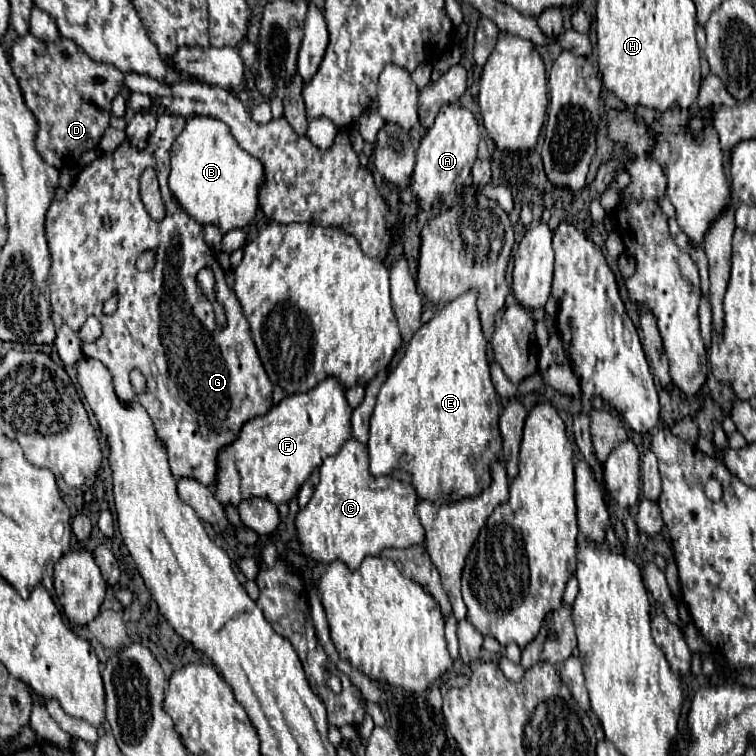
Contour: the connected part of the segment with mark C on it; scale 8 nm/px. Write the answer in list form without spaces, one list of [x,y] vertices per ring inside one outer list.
[[[349,439],[337,455],[331,455],[321,463],[313,497],[295,517],[301,553],[307,559],[325,565],[339,559],[351,571],[357,571],[367,555],[379,555],[389,547],[421,545],[423,527],[415,515],[417,501],[415,489],[409,483],[401,483],[393,477],[373,479],[369,475],[367,447]]]

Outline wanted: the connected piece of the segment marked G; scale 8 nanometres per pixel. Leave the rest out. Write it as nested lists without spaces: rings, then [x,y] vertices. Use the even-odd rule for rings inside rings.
[[[165,113],[159,117],[157,129],[147,137],[147,147],[137,149],[125,139],[111,155],[103,155],[87,165],[69,187],[65,199],[53,201],[47,211],[47,241],[51,251],[51,307],[55,313],[63,317],[63,321],[79,331],[85,323],[87,315],[95,315],[103,327],[103,333],[93,343],[83,343],[83,355],[101,361],[113,375],[113,389],[121,403],[139,401],[149,417],[153,419],[153,427],[163,447],[169,453],[169,467],[173,477],[179,481],[183,477],[193,477],[203,485],[215,483],[215,451],[223,447],[223,443],[231,443],[235,439],[235,431],[243,427],[247,419],[255,415],[265,415],[271,405],[273,383],[269,381],[263,363],[257,355],[257,347],[251,339],[249,323],[241,311],[241,305],[235,293],[225,283],[225,273],[219,267],[215,253],[203,241],[203,225],[199,225],[193,217],[189,217],[183,207],[177,203],[175,195],[169,191],[169,153],[177,135],[185,127],[185,117]],[[153,167],[159,179],[161,197],[165,203],[165,217],[155,221],[143,207],[139,195],[139,177],[141,171]],[[109,217],[111,229],[103,227],[103,221]],[[143,251],[155,251],[157,261],[151,271],[137,271],[135,261]],[[201,267],[211,267],[215,273],[215,295],[217,301],[223,303],[227,311],[227,327],[217,331],[215,313],[209,299],[197,285],[197,273]],[[111,293],[119,293],[119,307],[113,315],[103,315],[103,303],[111,297]],[[139,367],[147,377],[147,393],[135,395],[129,383],[131,369]]]

